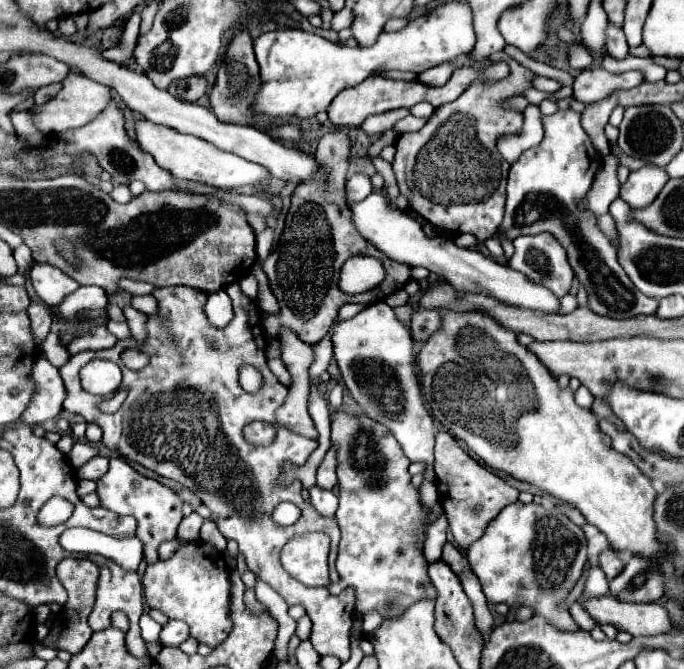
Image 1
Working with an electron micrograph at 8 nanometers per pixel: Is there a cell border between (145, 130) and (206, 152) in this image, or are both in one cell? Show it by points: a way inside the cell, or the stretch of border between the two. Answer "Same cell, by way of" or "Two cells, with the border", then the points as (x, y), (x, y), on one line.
Same cell, by way of (174, 157)

